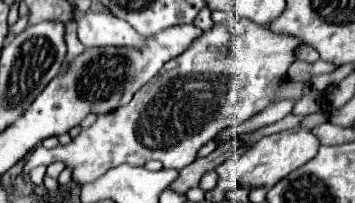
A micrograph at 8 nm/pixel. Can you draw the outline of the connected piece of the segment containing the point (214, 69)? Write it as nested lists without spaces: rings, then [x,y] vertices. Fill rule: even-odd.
[[[238,18],[238,26],[216,24],[212,30],[204,32],[184,54],[166,62],[160,68],[160,74],[156,74],[152,82],[144,84],[126,106],[120,106],[114,112],[98,116],[98,120],[90,128],[82,130],[82,134],[78,134],[66,146],[58,144],[52,150],[34,148],[24,164],[24,172],[30,172],[40,164],[48,166],[60,160],[72,170],[72,182],[86,184],[86,182],[94,182],[96,176],[102,176],[104,172],[120,164],[144,166],[148,160],[160,160],[164,168],[186,168],[192,160],[196,160],[198,148],[214,140],[214,136],[220,130],[252,118],[254,114],[262,112],[278,98],[278,88],[286,80],[288,66],[296,62],[300,44],[302,40],[296,36],[272,32],[266,26],[258,26],[244,18]]]

